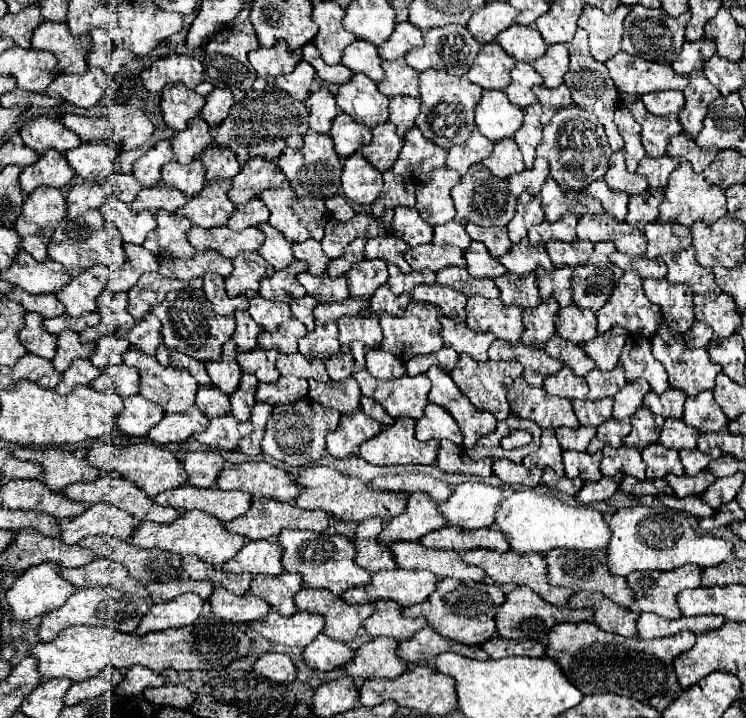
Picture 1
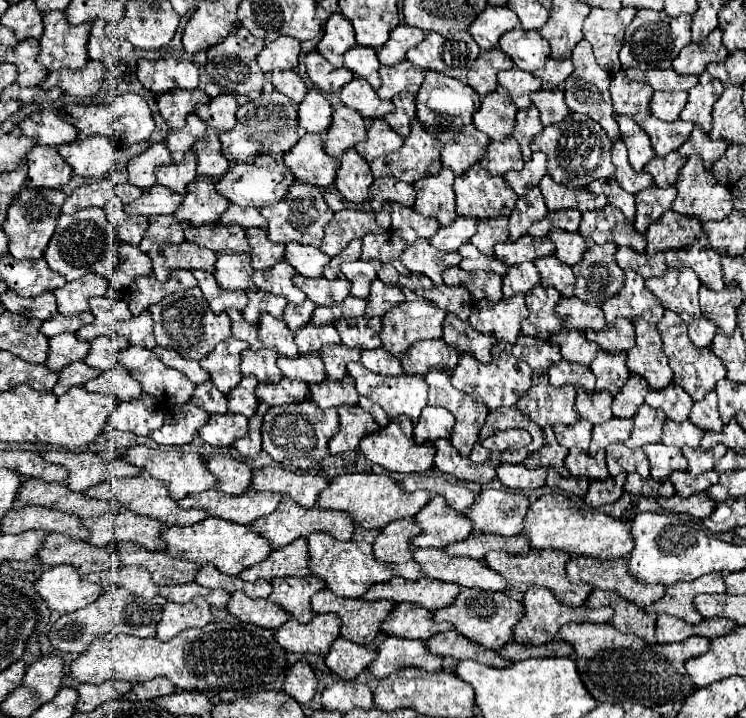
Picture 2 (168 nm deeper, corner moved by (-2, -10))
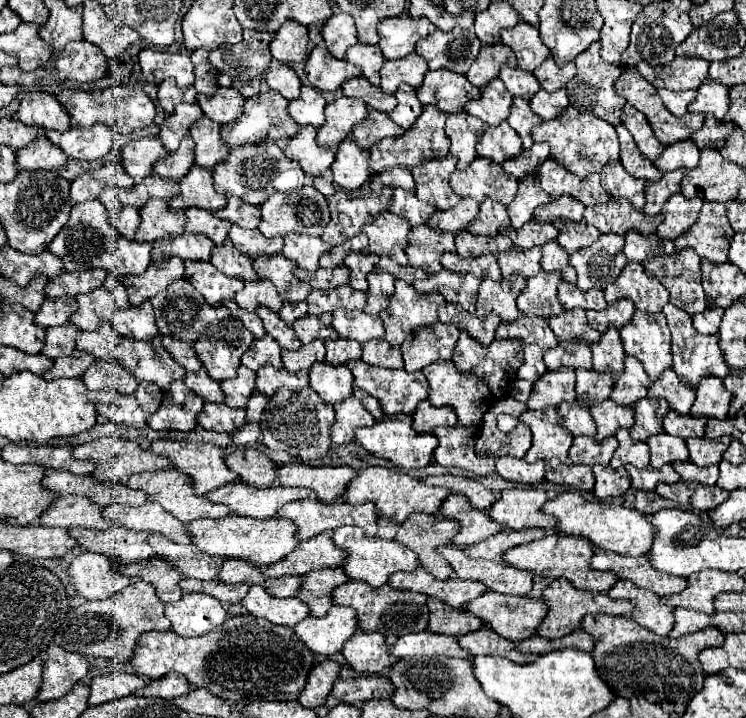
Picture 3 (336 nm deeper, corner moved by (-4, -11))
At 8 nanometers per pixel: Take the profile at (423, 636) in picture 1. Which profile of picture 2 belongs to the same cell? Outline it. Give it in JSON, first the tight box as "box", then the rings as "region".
{"box":[427,631,511,667],"region":[[[447,631],[431,637],[427,641],[431,653],[441,655],[441,657],[455,657],[455,659],[473,659],[491,667],[509,667],[511,661],[501,657],[495,651],[489,651],[481,647],[479,643],[473,643],[469,637],[457,633],[457,631]]]}

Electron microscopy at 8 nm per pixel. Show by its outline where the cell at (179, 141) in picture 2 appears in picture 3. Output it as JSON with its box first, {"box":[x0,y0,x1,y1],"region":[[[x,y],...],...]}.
{"box":[161,104,203,152],"region":[[[179,104],[177,110],[165,120],[165,124],[161,126],[161,142],[163,146],[173,152],[179,148],[181,138],[189,134],[191,126],[203,116],[201,108],[197,104]]]}

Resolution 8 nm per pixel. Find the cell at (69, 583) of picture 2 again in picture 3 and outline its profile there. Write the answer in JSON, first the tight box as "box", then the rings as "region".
{"box":[69,552,131,600],"region":[[[81,552],[69,566],[73,590],[85,600],[101,600],[129,586],[131,580],[115,570],[113,560],[93,552]]]}

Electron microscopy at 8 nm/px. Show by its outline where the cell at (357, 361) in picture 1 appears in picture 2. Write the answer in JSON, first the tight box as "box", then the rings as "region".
{"box":[323,345,361,377],"region":[[[327,345],[323,347],[323,363],[325,363],[325,369],[327,369],[327,375],[329,377],[343,377],[347,373],[347,363],[349,361],[359,361],[361,359],[361,351],[359,349],[347,349],[343,345]]]}

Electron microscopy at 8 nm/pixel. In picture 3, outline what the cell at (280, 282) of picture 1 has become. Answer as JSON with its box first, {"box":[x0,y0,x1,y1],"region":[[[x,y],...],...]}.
{"box":[253,256,311,302],"region":[[[261,256],[261,260],[257,258],[253,266],[261,280],[269,280],[275,284],[283,300],[299,302],[299,300],[305,300],[307,294],[311,292],[309,284],[299,282],[293,276],[293,270],[297,268],[297,264],[293,264],[293,260],[287,260],[285,256]]]}

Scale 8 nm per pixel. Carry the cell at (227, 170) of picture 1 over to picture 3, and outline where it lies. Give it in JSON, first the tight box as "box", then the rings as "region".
{"box":[191,118,229,172],"region":[[[201,118],[197,124],[193,124],[191,136],[195,140],[195,164],[201,168],[207,168],[209,172],[229,156],[229,148],[221,142],[219,136],[221,126],[209,118]]]}

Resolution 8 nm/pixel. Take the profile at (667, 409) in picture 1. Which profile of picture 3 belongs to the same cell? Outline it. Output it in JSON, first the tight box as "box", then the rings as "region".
{"box":[649,368,693,414],"region":[[[669,368],[649,386],[649,398],[653,400],[667,400],[669,408],[679,414],[689,414],[693,406],[693,388],[685,386],[677,374]]]}

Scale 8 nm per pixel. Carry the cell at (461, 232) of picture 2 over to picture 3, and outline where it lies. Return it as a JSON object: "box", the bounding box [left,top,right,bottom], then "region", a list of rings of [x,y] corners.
{"box":[427,200,479,236],"region":[[[459,200],[459,204],[451,210],[445,212],[435,212],[427,226],[437,230],[437,232],[449,232],[453,236],[457,236],[457,232],[465,232],[469,228],[469,224],[477,218],[479,206],[475,200]]]}

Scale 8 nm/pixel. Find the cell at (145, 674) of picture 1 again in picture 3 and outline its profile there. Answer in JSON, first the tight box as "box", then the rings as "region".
{"box":[137,674,191,700],"region":[[[167,674],[159,680],[147,682],[145,688],[141,688],[141,692],[137,692],[137,696],[157,696],[157,698],[173,700],[173,698],[179,698],[181,694],[187,694],[189,690],[191,690],[191,686],[181,674]]]}

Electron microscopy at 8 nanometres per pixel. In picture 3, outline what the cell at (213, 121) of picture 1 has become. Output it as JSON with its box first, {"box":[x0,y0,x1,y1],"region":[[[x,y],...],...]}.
{"box":[197,88,243,124],"region":[[[219,88],[213,96],[197,96],[197,104],[203,114],[219,124],[229,124],[237,120],[243,112],[243,96],[235,88]]]}

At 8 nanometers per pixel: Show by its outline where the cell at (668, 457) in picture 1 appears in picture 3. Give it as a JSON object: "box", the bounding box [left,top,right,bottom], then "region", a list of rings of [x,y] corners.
{"box":[647,432,689,468],"region":[[[665,432],[657,436],[649,436],[647,446],[651,448],[651,468],[661,468],[663,464],[687,462],[689,450],[681,438],[669,436]]]}

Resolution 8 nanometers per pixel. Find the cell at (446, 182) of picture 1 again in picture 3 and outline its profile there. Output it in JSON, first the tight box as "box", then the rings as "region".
{"box":[413,154,457,210],"region":[[[449,154],[443,160],[431,160],[413,168],[415,178],[415,196],[433,204],[437,210],[449,210],[457,204],[457,194],[449,186],[449,176],[455,170],[455,158]]]}

